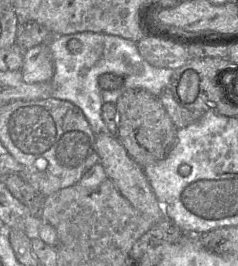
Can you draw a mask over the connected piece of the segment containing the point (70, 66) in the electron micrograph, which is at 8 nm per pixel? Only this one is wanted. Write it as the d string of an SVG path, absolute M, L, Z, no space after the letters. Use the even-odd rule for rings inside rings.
M78 32L54 36L49 42L49 49L54 62L54 74L50 80L51 97L67 100L78 106L95 134L107 132L101 115L104 103L115 104L123 92L130 88L145 89L159 96L175 72L173 69L152 66L140 55L137 43L110 34ZM105 74L123 77L122 86L116 89L102 89L98 80Z

